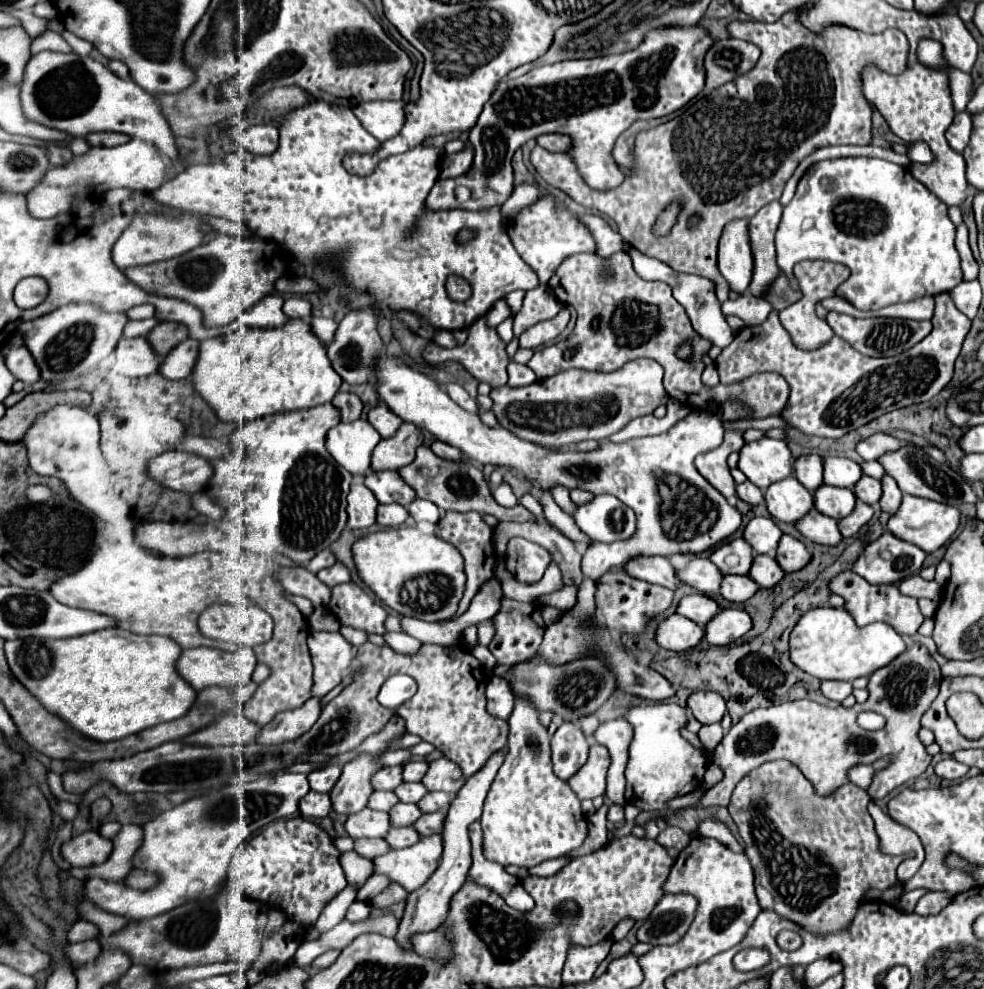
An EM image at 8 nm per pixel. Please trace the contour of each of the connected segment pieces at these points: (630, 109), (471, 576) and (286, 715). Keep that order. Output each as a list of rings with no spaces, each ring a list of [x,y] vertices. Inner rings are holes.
[[[700,25],[686,27],[686,29],[670,27],[670,29],[648,33],[646,41],[630,53],[542,65],[542,67],[534,67],[532,71],[528,71],[518,79],[500,81],[492,97],[484,105],[484,111],[478,117],[478,123],[470,129],[470,143],[474,147],[474,163],[470,171],[454,179],[438,179],[426,199],[428,207],[430,209],[468,209],[468,211],[488,211],[492,207],[500,207],[512,195],[512,189],[514,189],[514,179],[510,179],[512,177],[510,161],[514,151],[522,147],[526,141],[536,139],[542,133],[564,133],[574,139],[574,147],[570,155],[574,157],[578,171],[582,173],[588,185],[602,191],[618,187],[624,181],[624,173],[618,169],[618,165],[610,155],[614,141],[634,121],[664,117],[668,113],[678,111],[690,99],[696,97],[704,87],[702,57],[712,43],[714,41]],[[458,185],[464,185],[470,189],[468,201],[460,203],[454,197],[454,189]]]
[[[446,511],[440,521],[436,523],[436,529],[434,533],[452,543],[460,555],[464,557],[464,573],[466,573],[466,589],[464,589],[464,597],[458,605],[458,611],[452,619],[460,617],[462,613],[466,613],[470,601],[474,599],[474,595],[480,591],[480,587],[490,581],[494,577],[494,565],[496,565],[496,551],[494,551],[494,545],[492,545],[492,529],[484,523],[482,519],[482,513],[476,513],[476,511],[468,511],[468,513],[456,513],[456,511]]]
[[[308,699],[302,707],[282,711],[278,713],[270,723],[266,723],[256,739],[252,743],[258,745],[282,745],[288,741],[296,741],[304,733],[310,731],[310,727],[320,717],[320,699]]]

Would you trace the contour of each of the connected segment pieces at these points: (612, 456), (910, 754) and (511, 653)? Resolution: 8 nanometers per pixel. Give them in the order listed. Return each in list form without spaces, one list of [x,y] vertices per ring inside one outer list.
[[[384,357],[382,361],[378,361],[378,365],[376,365],[376,377],[378,377],[376,391],[378,391],[380,399],[390,407],[390,411],[394,411],[404,421],[410,421],[416,427],[422,427],[422,429],[430,431],[436,439],[458,447],[468,459],[478,461],[482,465],[490,463],[490,465],[506,467],[506,469],[518,471],[522,475],[526,473],[528,481],[532,485],[538,485],[540,489],[554,489],[556,485],[564,485],[566,489],[584,489],[584,491],[590,491],[594,495],[610,493],[610,495],[618,497],[624,505],[628,505],[630,509],[634,509],[634,513],[636,513],[636,531],[634,531],[634,535],[630,539],[618,541],[618,543],[614,541],[610,547],[594,547],[594,545],[590,545],[586,549],[586,555],[584,555],[581,563],[582,572],[584,576],[591,578],[595,582],[606,571],[610,571],[612,567],[622,567],[624,561],[628,561],[634,555],[702,553],[702,551],[710,549],[712,545],[720,543],[722,539],[730,537],[742,525],[740,511],[736,507],[732,507],[722,497],[722,493],[718,493],[698,473],[698,469],[694,467],[694,457],[698,453],[706,453],[710,449],[716,449],[720,445],[720,441],[722,441],[722,435],[724,435],[724,427],[722,427],[718,415],[714,415],[712,411],[694,411],[694,413],[688,413],[670,431],[666,431],[662,435],[630,439],[626,443],[612,443],[612,441],[606,439],[606,441],[600,443],[598,449],[586,451],[586,453],[582,453],[582,451],[554,451],[554,449],[546,449],[542,445],[524,441],[520,437],[514,437],[514,433],[508,431],[508,429],[504,429],[504,427],[486,427],[478,419],[478,415],[470,415],[464,409],[460,409],[438,383],[434,383],[430,377],[426,377],[422,373],[412,371],[410,367],[406,367],[404,363],[400,363],[396,359]]]
[[[914,643],[908,647],[902,655],[898,655],[890,665],[878,669],[874,675],[870,675],[870,681],[874,683],[874,695],[868,697],[864,705],[860,705],[860,711],[874,711],[886,717],[886,727],[882,731],[870,733],[858,727],[854,713],[854,707],[824,707],[816,701],[788,701],[782,705],[774,705],[768,709],[754,709],[746,713],[728,735],[720,741],[720,745],[714,749],[714,763],[724,771],[724,779],[710,787],[698,805],[690,809],[700,807],[712,807],[722,805],[726,807],[730,801],[730,795],[734,791],[734,785],[752,769],[766,761],[774,759],[788,759],[794,765],[802,769],[802,773],[814,783],[818,793],[830,793],[838,785],[848,783],[846,771],[852,765],[872,765],[874,761],[882,757],[892,757],[890,765],[882,771],[878,771],[868,787],[868,795],[878,801],[884,799],[892,789],[906,783],[908,779],[916,779],[920,773],[924,773],[932,761],[932,755],[928,755],[926,747],[918,739],[920,719],[932,705],[932,701],[938,695],[938,687],[942,681],[940,665],[930,657],[924,645]]]
[[[502,599],[502,607],[494,617],[496,635],[494,635],[492,643],[488,645],[488,649],[492,651],[492,655],[498,661],[498,667],[512,667],[516,663],[532,659],[536,655],[546,629],[546,624],[541,616],[542,609],[543,605],[539,607],[535,603],[518,603],[518,601]]]

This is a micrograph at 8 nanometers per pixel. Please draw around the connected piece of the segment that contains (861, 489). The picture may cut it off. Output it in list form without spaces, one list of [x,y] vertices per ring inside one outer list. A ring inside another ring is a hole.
[[[862,475],[852,491],[854,491],[856,499],[860,499],[860,501],[864,501],[868,505],[874,505],[874,503],[878,503],[878,499],[882,495],[882,485],[880,485],[878,479]]]

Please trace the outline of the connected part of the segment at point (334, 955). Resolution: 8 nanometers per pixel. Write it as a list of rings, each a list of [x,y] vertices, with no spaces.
[[[330,949],[330,951],[326,951],[324,955],[320,955],[310,967],[312,967],[312,969],[324,969],[324,967],[330,967],[330,965],[338,959],[338,955],[340,955],[340,949]]]

